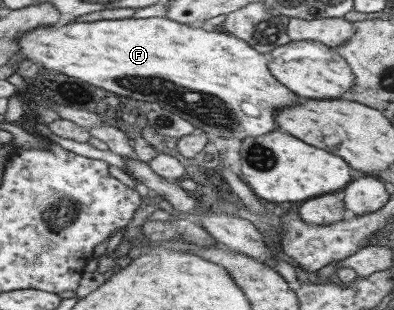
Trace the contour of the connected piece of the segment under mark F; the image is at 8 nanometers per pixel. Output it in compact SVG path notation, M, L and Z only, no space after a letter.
M128 18L124 20L98 20L96 22L70 22L56 28L56 26L42 26L35 30L30 30L25 34L22 34L17 39L17 53L16 55L25 60L34 63L42 71L54 70L64 74L64 76L70 76L70 78L76 78L76 83L84 82L88 85L96 86L96 88L102 88L106 90L106 94L110 96L124 96L130 97L135 100L144 100L144 102L156 102L160 109L168 110L180 118L184 118L194 126L194 128L200 128L203 132L210 132L214 136L225 139L238 139L242 140L246 136L258 136L270 132L274 128L274 120L272 120L272 110L276 110L278 106L282 104L294 104L301 100L298 96L294 95L290 90L286 90L282 84L278 84L266 70L266 56L265 54L255 52L250 46L247 46L242 40L227 35L225 32L206 31L200 29L198 26L185 25L182 23L174 22L168 18Z

